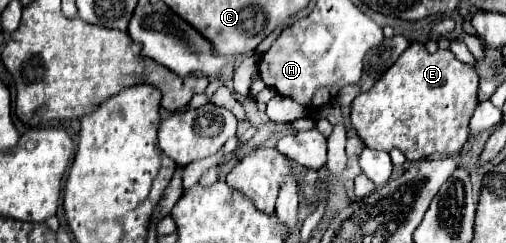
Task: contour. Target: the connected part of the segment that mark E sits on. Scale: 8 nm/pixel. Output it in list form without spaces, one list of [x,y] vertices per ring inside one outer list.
[[[411,43],[409,49],[391,65],[391,69],[369,89],[355,97],[351,103],[351,123],[357,135],[369,149],[391,151],[399,149],[409,161],[425,159],[431,153],[459,153],[469,137],[469,119],[477,107],[479,77],[475,69],[461,63],[449,49],[427,53],[423,43]]]

